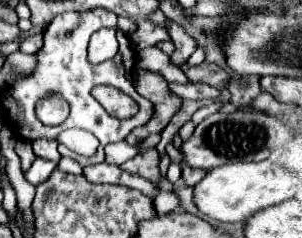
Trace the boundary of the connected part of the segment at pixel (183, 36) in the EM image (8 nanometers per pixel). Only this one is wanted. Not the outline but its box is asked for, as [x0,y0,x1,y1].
[167,19,197,65]

